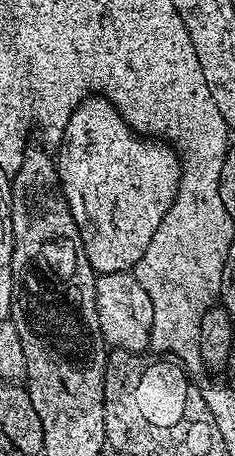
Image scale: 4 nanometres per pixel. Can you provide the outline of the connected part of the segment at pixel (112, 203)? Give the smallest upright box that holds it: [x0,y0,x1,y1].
[57,95,183,274]

